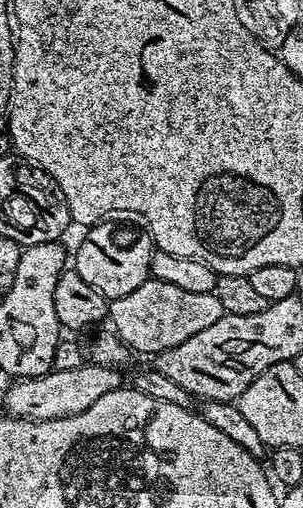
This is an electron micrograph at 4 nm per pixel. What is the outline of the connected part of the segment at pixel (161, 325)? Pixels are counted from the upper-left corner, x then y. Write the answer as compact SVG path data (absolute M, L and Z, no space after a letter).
M152 277L139 285L139 289L127 293L127 297L112 300L107 307L108 322L113 322L112 330L122 343L130 352L142 351L148 357L155 357L160 351L187 341L187 337L195 337L195 333L215 325L224 314L223 305L219 305L219 297L214 292L187 293L187 289L167 285L167 281Z

